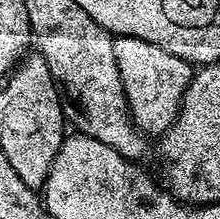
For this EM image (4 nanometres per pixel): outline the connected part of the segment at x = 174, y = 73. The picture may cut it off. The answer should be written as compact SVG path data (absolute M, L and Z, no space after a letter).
M128 35L115 39L113 53L117 53L117 69L121 73L131 120L148 137L163 135L179 115L185 89L189 89L193 78L192 64L181 57L173 57L173 53L165 53L161 45L153 45Z

